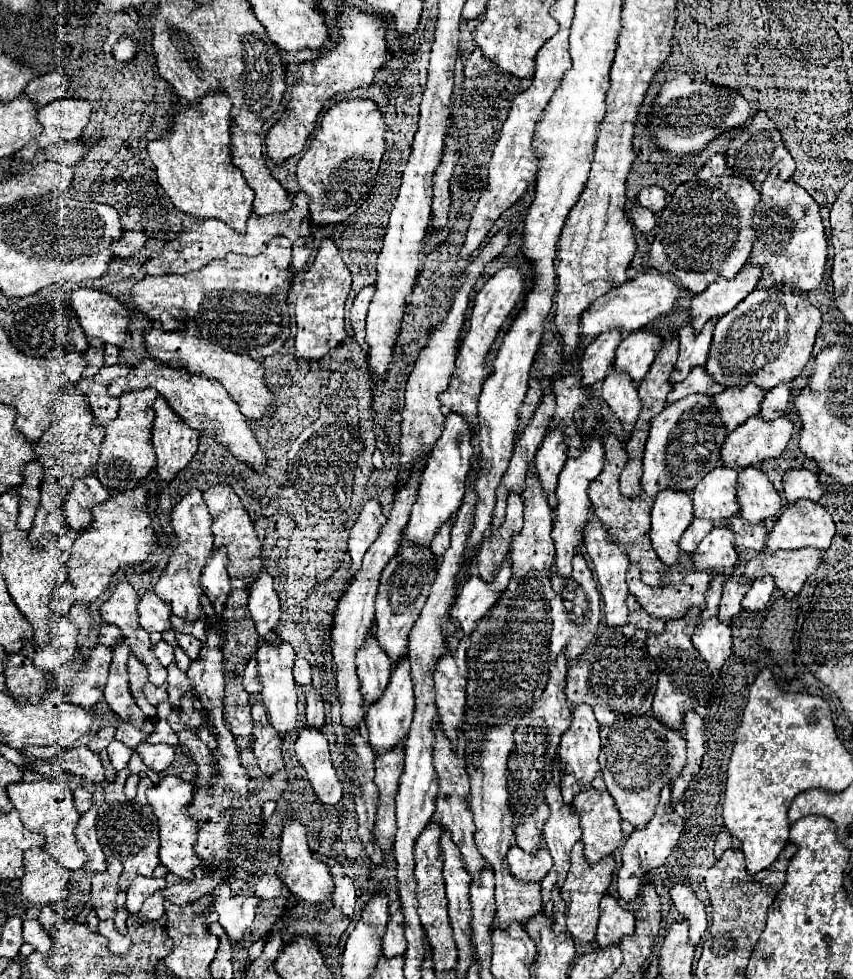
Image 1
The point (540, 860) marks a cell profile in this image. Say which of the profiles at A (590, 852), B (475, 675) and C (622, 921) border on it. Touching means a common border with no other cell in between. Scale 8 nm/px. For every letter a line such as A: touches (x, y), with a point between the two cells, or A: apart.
A: apart
B: touches (511, 871)
C: apart

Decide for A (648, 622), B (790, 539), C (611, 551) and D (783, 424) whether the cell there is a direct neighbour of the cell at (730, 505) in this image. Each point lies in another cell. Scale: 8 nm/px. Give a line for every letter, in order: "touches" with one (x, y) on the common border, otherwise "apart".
A: apart
B: apart
C: apart
D: touches (729, 466)

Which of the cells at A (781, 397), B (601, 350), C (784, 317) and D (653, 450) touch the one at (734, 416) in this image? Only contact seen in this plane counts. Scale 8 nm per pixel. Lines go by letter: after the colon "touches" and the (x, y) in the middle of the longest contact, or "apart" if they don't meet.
A: touches (761, 403)
B: apart
C: touches (746, 384)
D: touches (720, 414)

